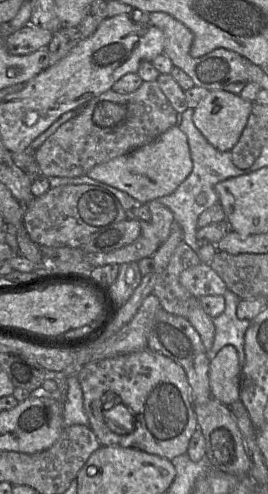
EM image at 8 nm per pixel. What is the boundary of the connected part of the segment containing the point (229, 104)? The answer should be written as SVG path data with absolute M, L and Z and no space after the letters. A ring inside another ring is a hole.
M212 90L193 110L193 122L219 151L231 151L238 142L252 109L251 102L225 90Z

